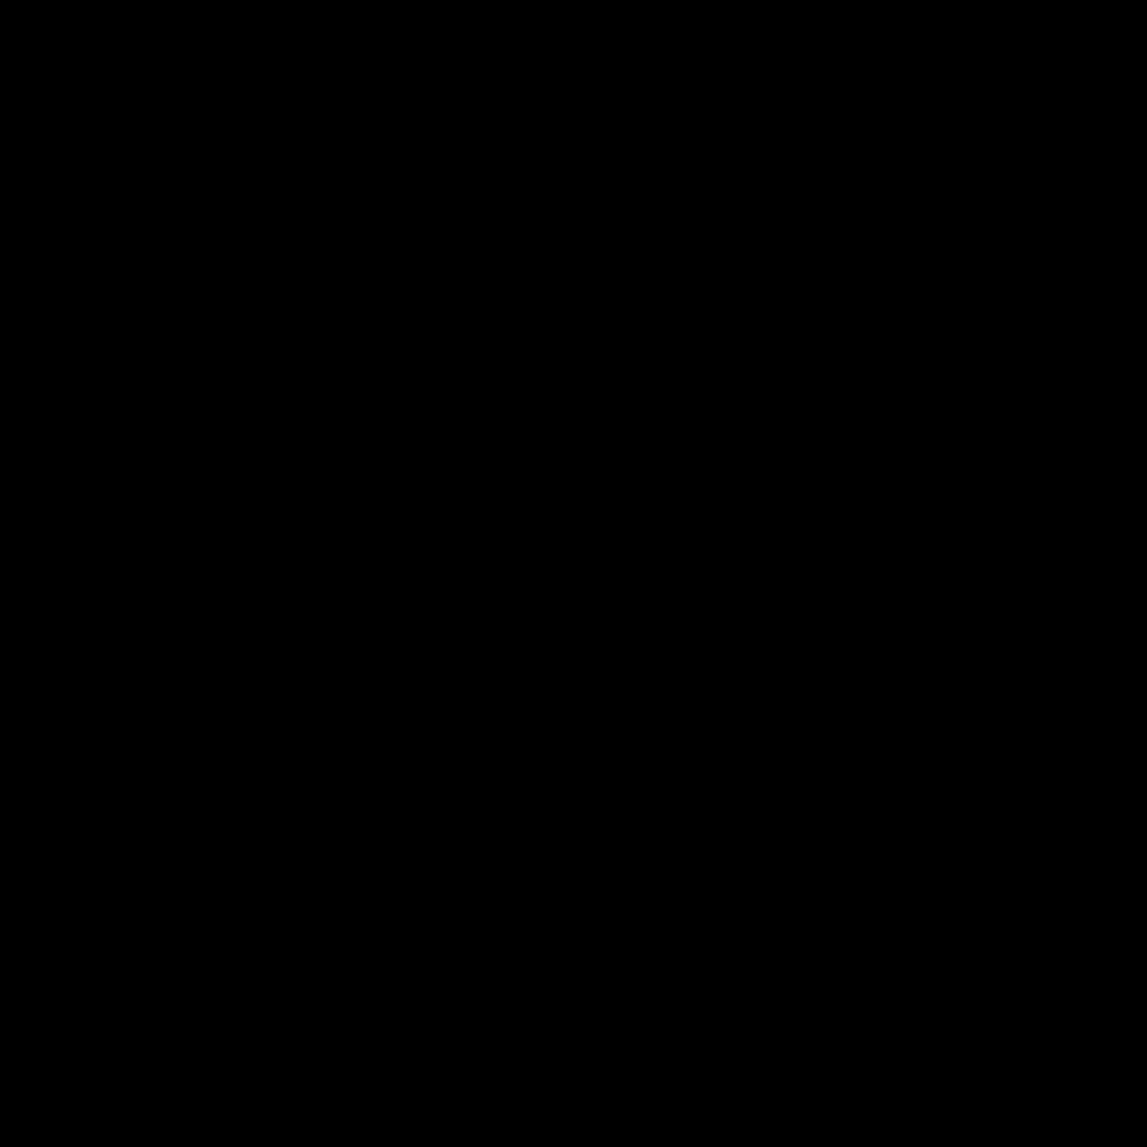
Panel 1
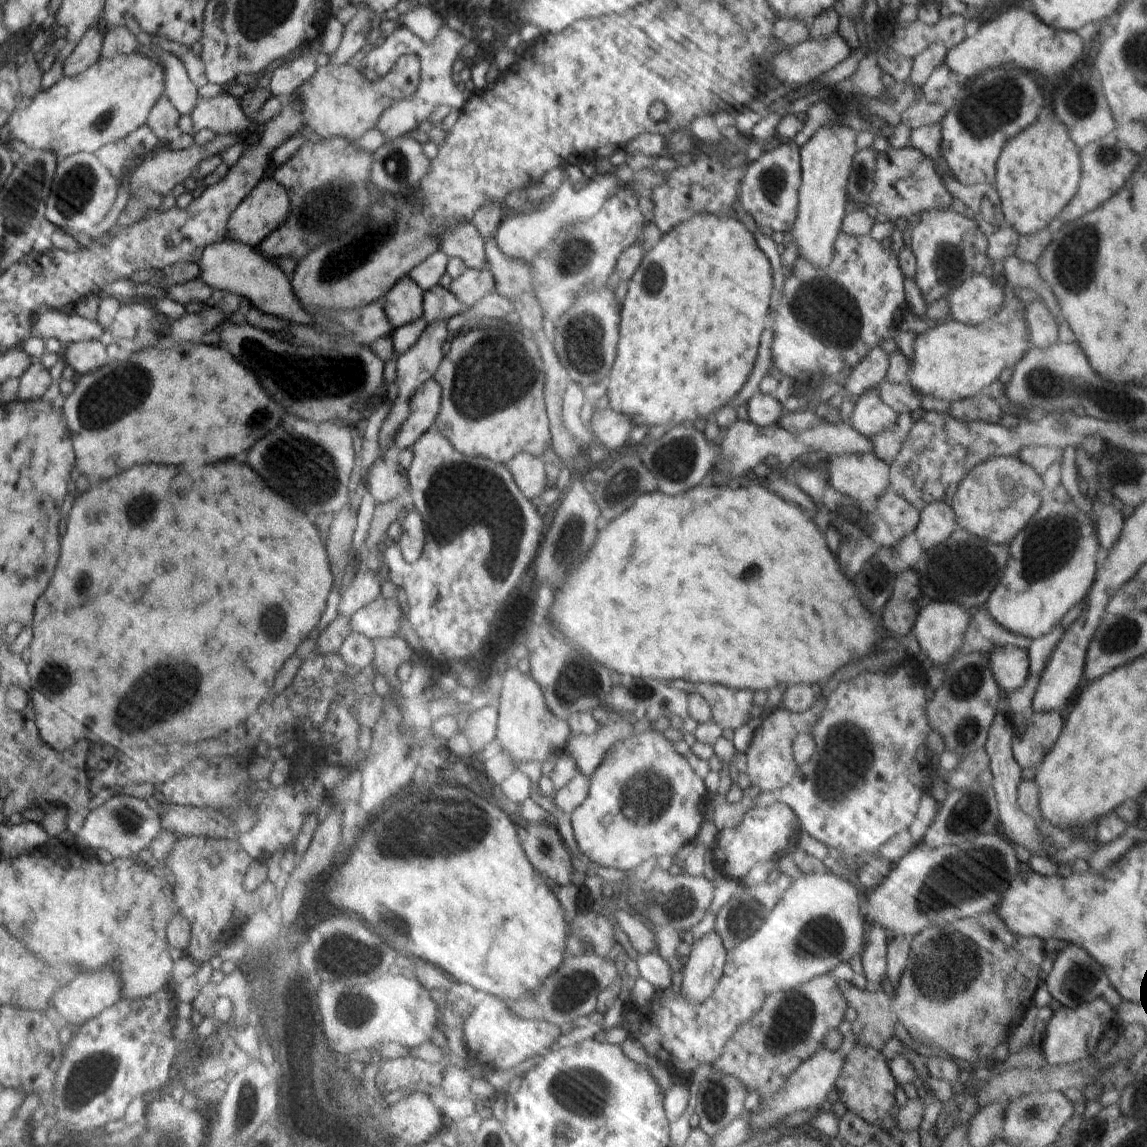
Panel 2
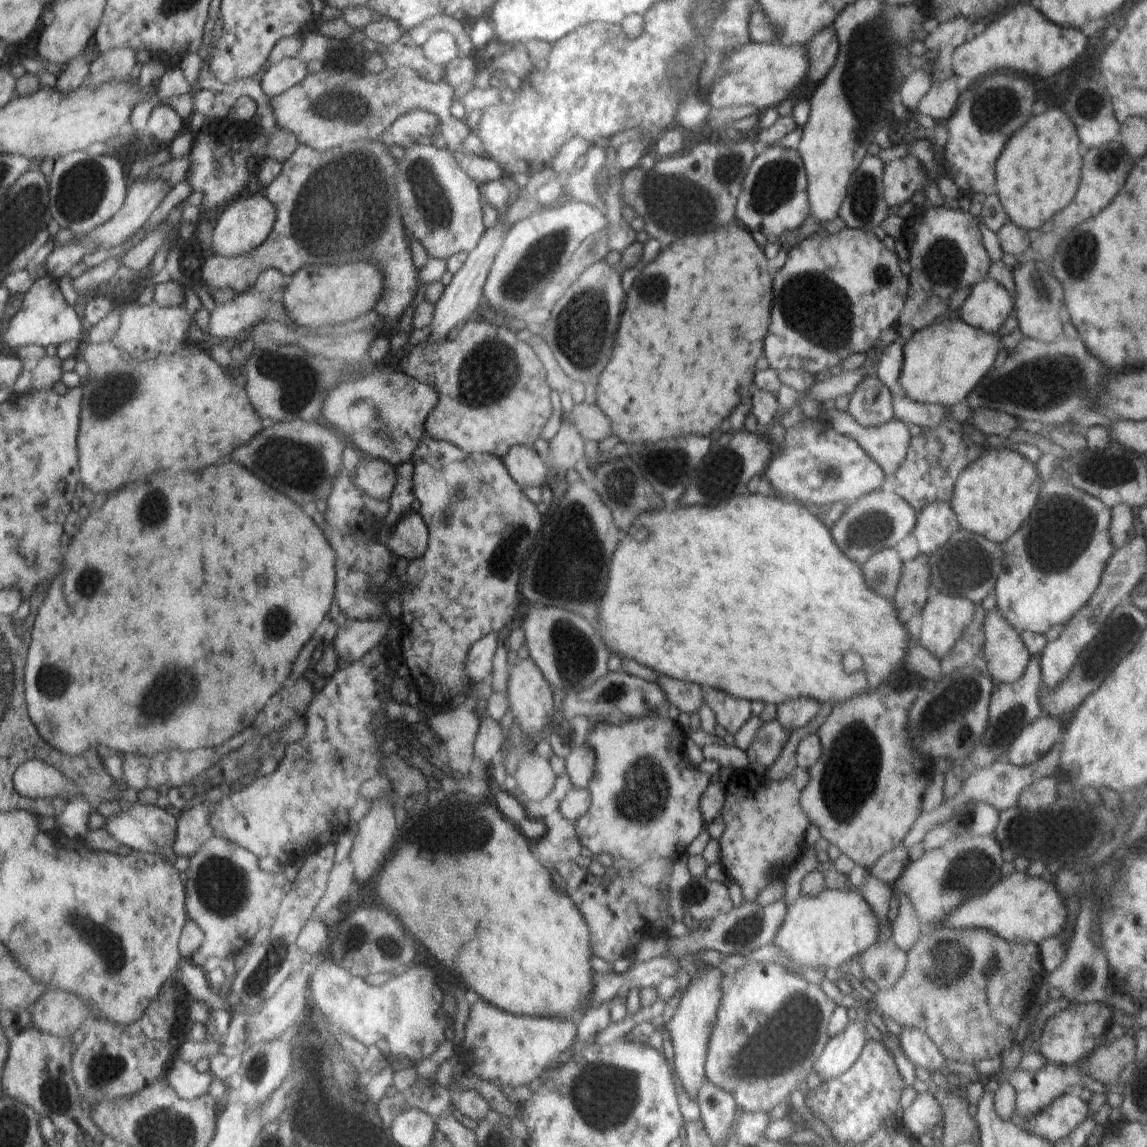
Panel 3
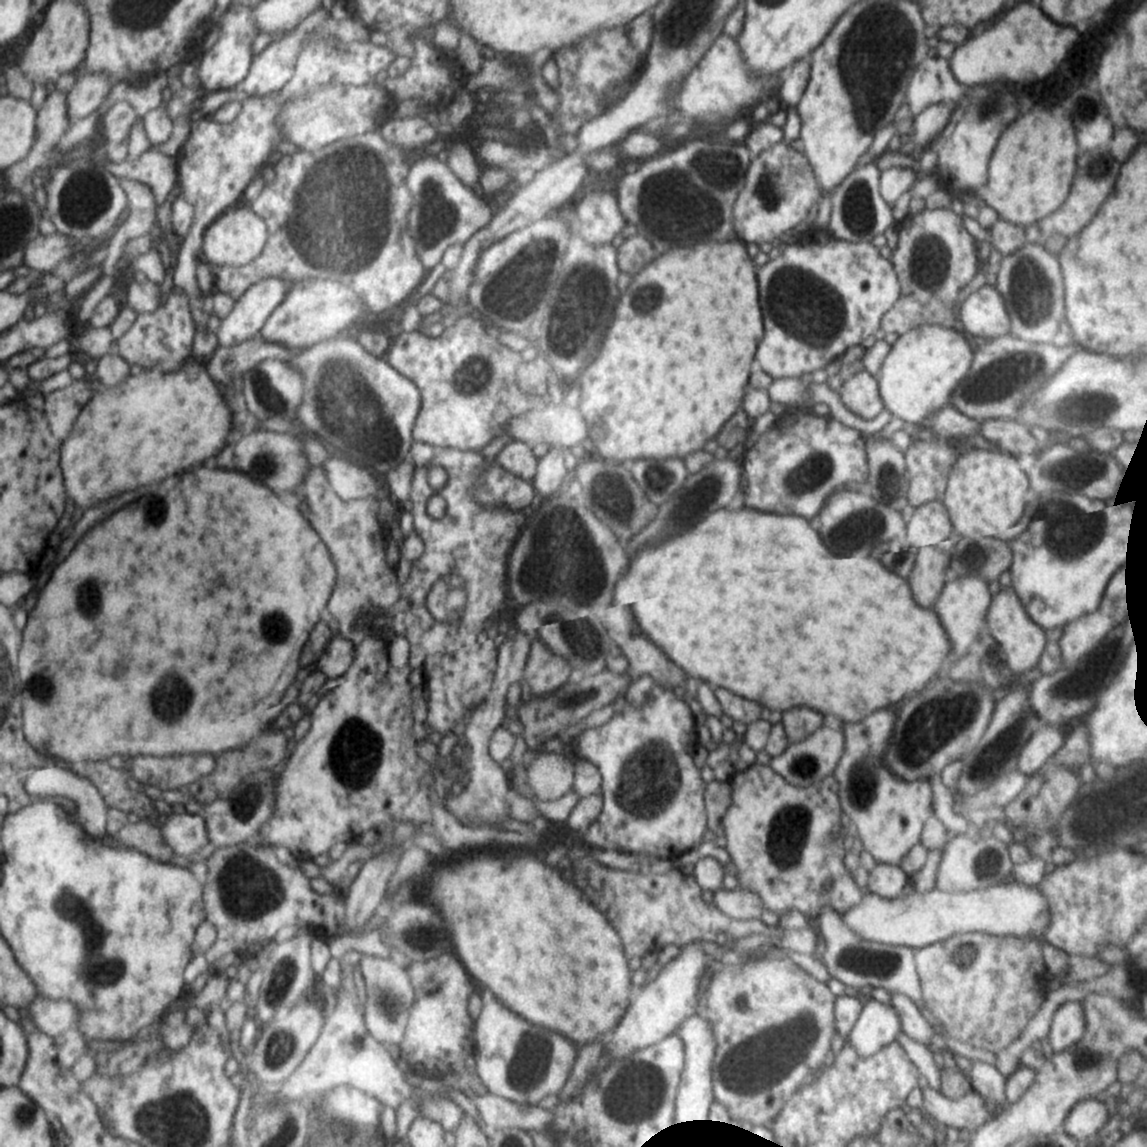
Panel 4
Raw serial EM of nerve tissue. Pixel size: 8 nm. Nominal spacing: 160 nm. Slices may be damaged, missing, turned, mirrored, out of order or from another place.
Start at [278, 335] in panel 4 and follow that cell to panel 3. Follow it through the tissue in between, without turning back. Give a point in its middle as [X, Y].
[331, 293]

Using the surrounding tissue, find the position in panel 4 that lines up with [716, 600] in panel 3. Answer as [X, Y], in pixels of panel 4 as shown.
[725, 598]

